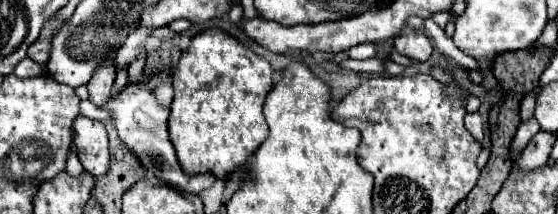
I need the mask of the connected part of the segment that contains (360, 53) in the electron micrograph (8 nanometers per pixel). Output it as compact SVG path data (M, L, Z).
M359 44L355 48L349 50L349 58L357 58L357 60L365 60L365 58L373 58L377 52L375 44Z

